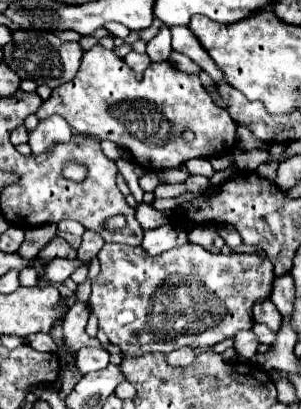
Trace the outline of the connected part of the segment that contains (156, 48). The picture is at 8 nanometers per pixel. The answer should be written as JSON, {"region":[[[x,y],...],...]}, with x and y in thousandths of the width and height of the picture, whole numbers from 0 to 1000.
{"region":[[[535,66],[528,86],[508,90],[488,105],[488,134],[502,139],[502,149],[548,149],[568,134],[568,81],[561,66]]]}

